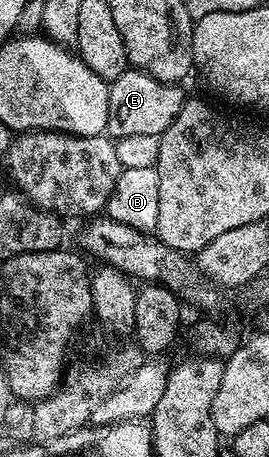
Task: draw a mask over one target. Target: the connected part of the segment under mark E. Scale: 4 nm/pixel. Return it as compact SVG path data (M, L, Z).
M126 70L123 75L116 77L110 83L105 134L115 140L142 135L161 137L168 129L168 125L176 121L180 109L186 103L188 95L187 92L182 92L182 89L176 83L156 81L156 77L143 71Z

